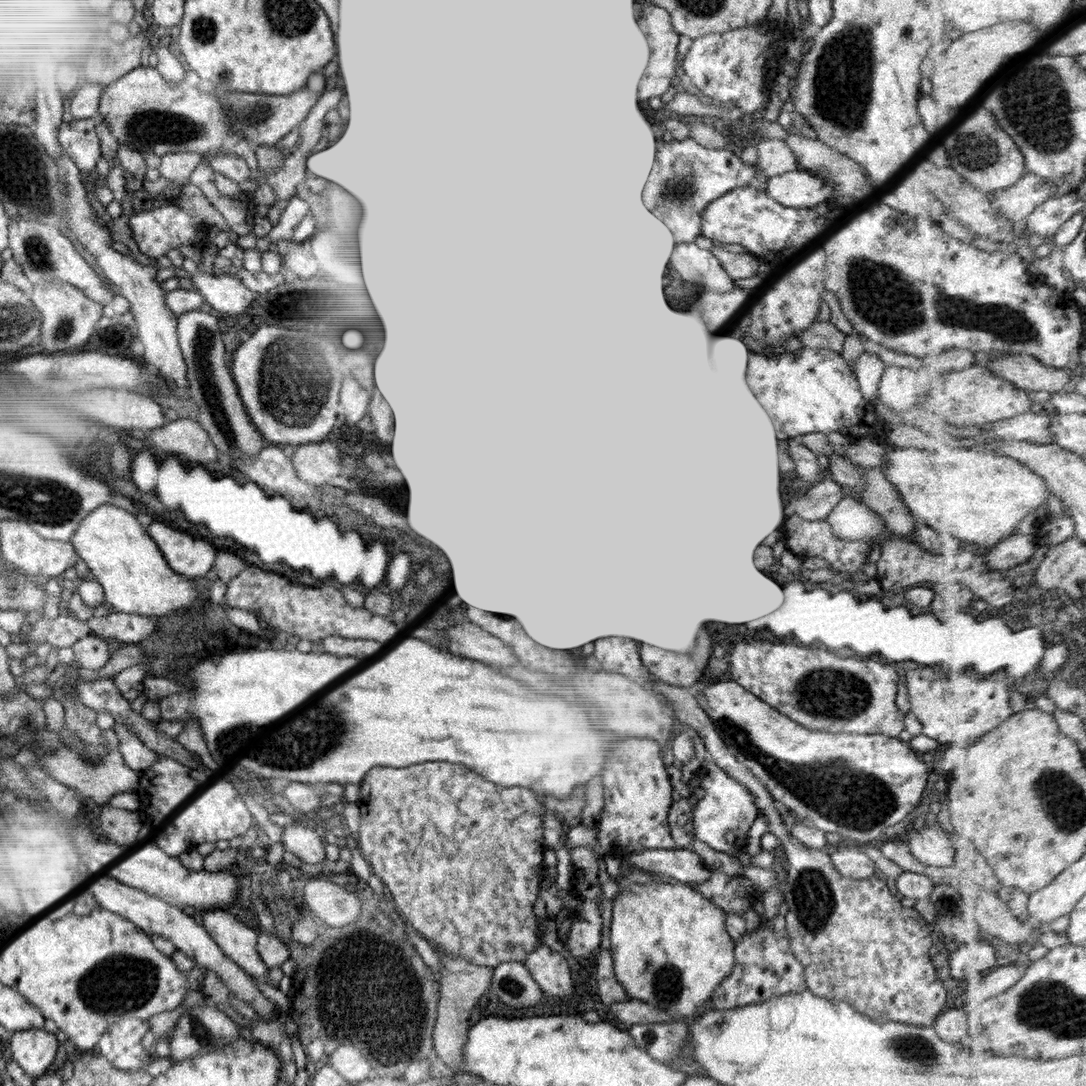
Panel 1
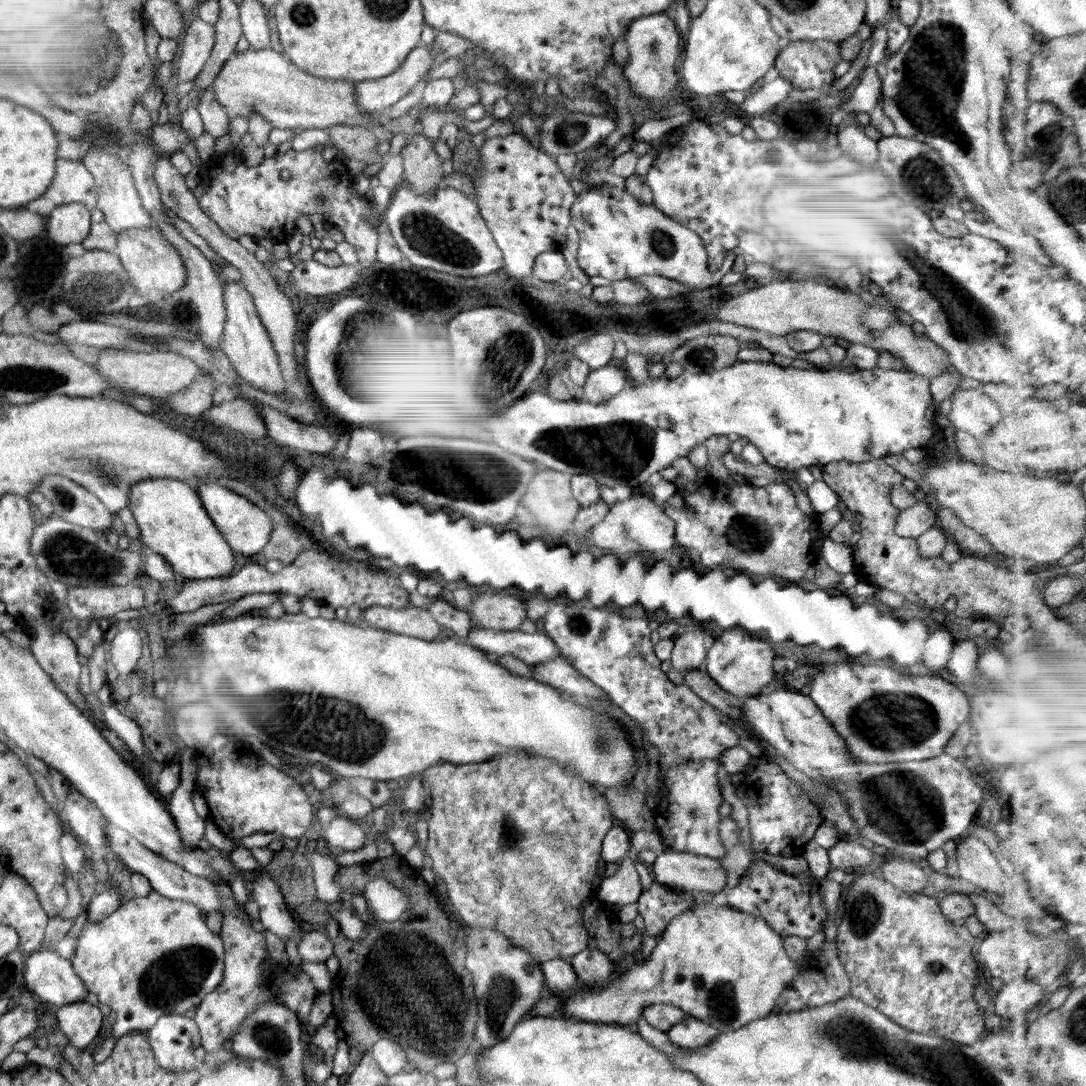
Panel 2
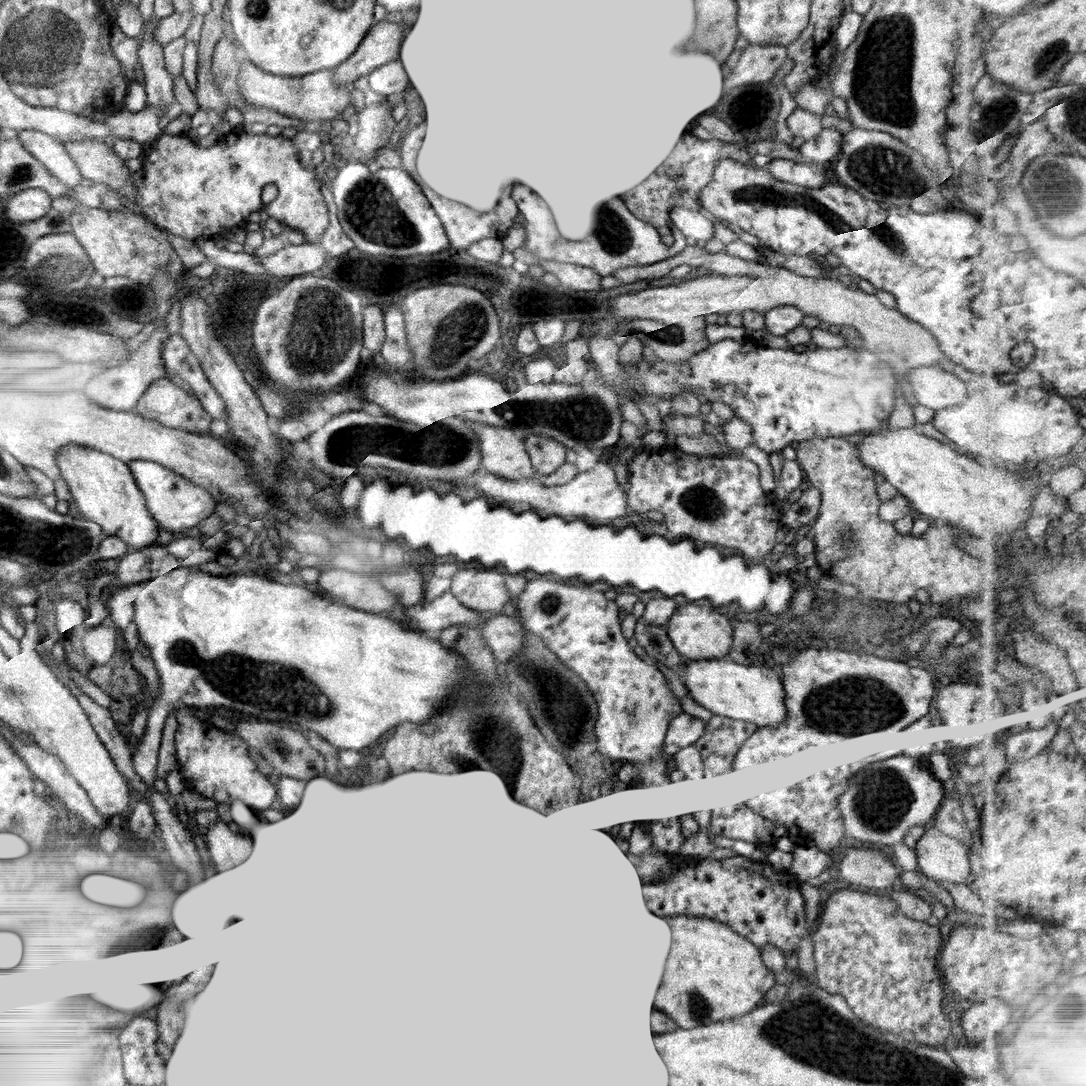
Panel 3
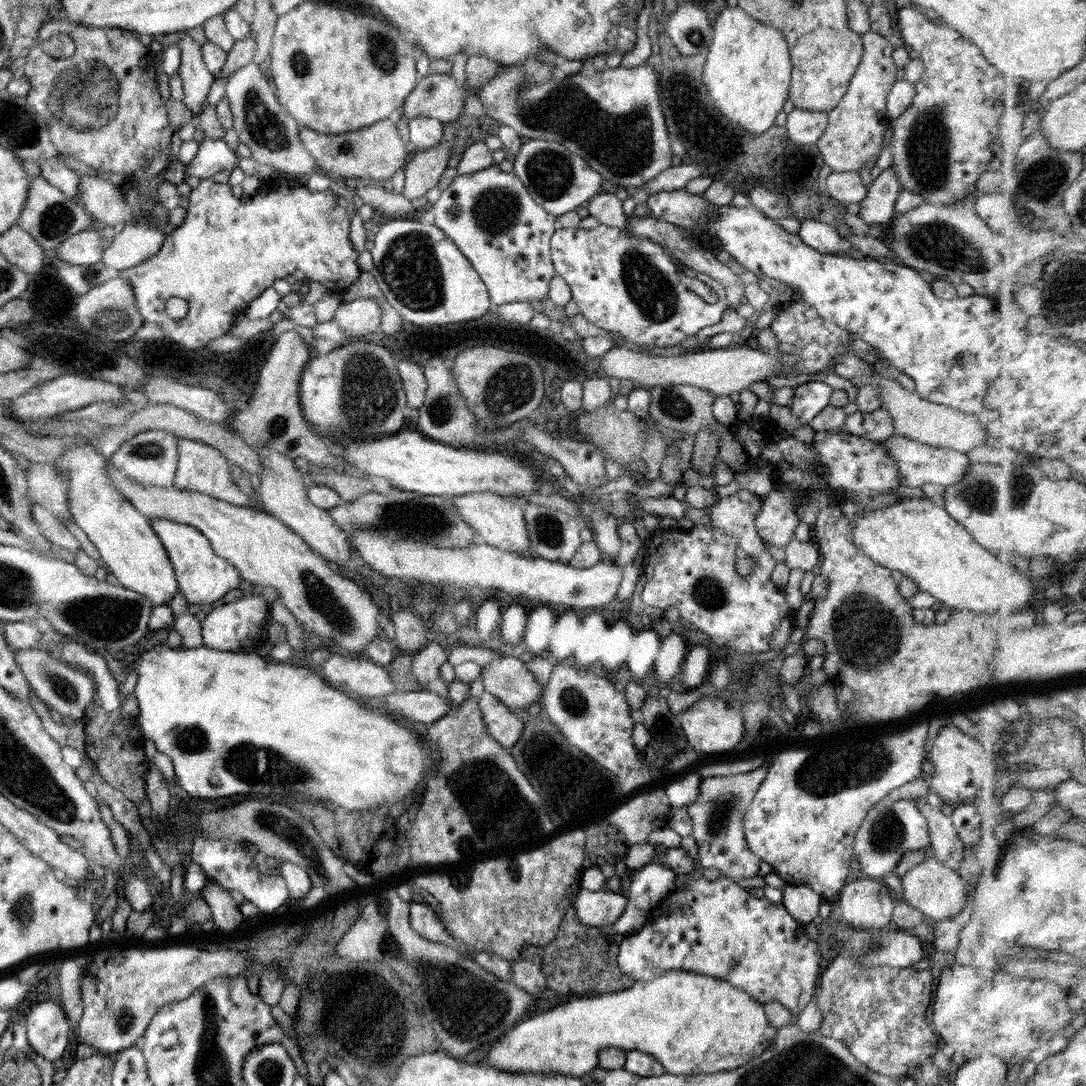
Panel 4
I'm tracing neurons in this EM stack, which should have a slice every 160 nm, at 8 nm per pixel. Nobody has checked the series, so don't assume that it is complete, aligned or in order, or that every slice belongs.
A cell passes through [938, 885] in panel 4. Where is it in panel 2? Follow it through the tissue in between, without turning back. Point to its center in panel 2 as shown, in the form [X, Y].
[976, 863]

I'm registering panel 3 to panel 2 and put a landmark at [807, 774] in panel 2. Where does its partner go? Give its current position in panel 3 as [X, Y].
[772, 748]

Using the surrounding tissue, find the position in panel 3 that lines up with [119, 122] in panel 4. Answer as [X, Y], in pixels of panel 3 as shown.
[80, 76]

